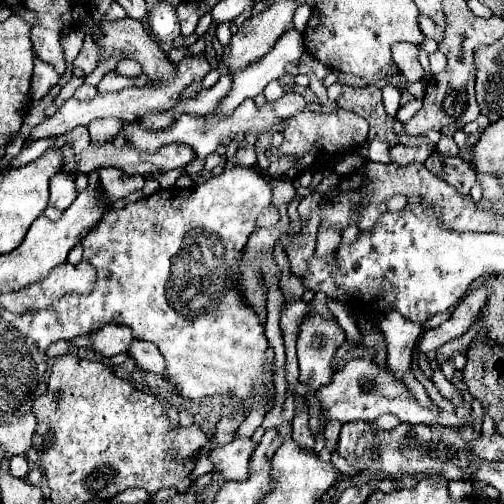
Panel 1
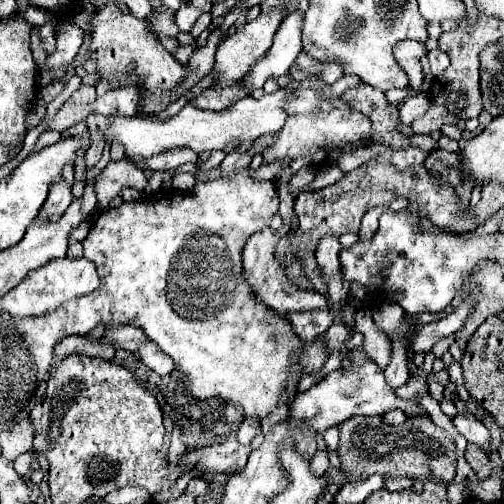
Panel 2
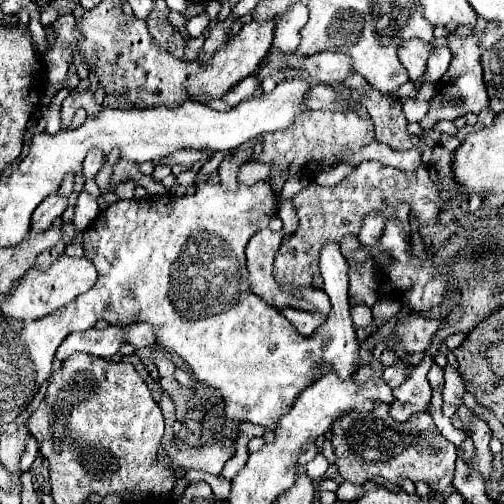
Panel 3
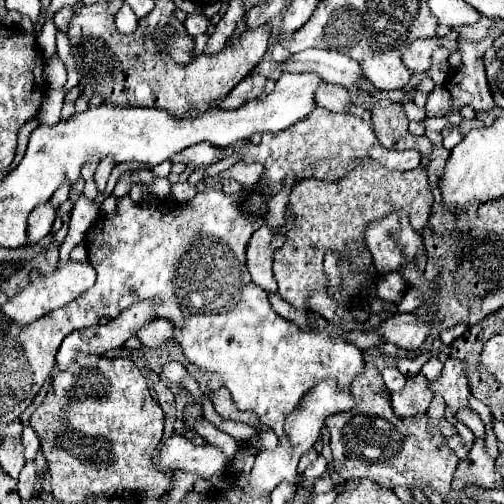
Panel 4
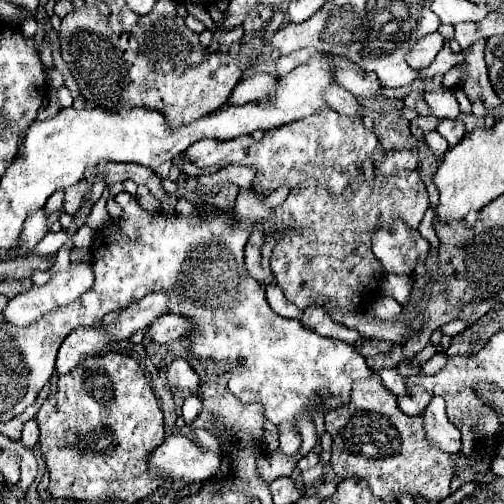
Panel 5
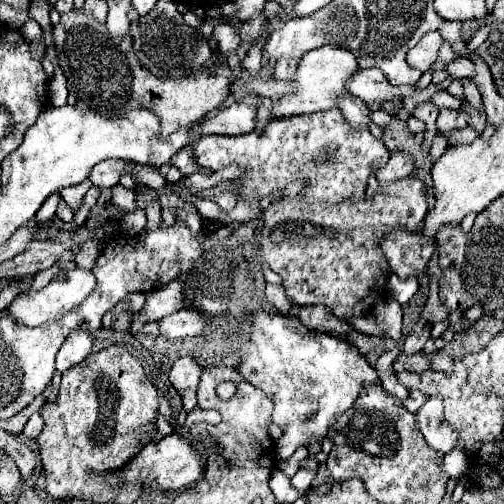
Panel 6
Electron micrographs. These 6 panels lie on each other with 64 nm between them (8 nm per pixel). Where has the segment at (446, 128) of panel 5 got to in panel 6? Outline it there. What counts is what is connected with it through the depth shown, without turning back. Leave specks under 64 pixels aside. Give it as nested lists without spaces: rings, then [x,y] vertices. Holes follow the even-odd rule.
[[[442,110],[438,114],[438,130],[444,136],[450,136],[454,130],[466,128],[466,114],[462,110],[452,112],[452,110]]]

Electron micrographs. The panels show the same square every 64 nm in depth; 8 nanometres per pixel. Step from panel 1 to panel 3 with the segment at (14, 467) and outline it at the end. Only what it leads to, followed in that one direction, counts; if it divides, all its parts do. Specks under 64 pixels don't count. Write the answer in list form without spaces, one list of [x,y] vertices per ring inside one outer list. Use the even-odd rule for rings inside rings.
[[[30,436],[30,438],[28,438],[28,446],[26,446],[26,450],[24,450],[22,458],[20,458],[20,464],[18,464],[18,466],[20,466],[20,472],[30,470],[36,454],[38,454],[38,446],[36,446],[36,440]]]

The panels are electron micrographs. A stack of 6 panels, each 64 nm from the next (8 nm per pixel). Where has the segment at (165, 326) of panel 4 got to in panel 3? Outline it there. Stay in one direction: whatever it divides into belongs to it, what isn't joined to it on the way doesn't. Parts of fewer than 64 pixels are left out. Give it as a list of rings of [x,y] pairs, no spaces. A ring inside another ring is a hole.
[[[132,324],[132,328],[128,328],[128,336],[124,336],[124,342],[132,344],[134,348],[146,348],[156,344],[156,336],[152,332],[152,326]]]

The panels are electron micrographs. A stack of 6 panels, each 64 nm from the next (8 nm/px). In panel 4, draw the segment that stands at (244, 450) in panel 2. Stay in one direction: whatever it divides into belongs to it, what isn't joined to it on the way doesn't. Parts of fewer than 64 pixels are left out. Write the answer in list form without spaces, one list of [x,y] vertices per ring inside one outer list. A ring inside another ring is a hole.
[[[174,434],[162,444],[158,460],[162,470],[182,470],[210,478],[224,474],[228,458],[212,444],[192,444],[184,436]]]

